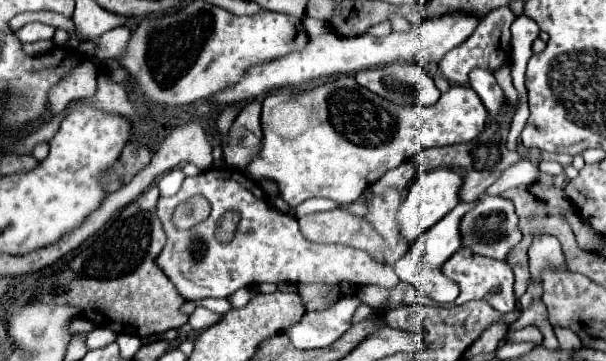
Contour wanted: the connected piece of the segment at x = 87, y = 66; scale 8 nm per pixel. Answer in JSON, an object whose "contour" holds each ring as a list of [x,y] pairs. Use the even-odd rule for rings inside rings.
{"contour":[[[86,59],[66,79],[50,91],[50,113],[62,113],[74,99],[92,97],[96,93],[97,63]]]}

